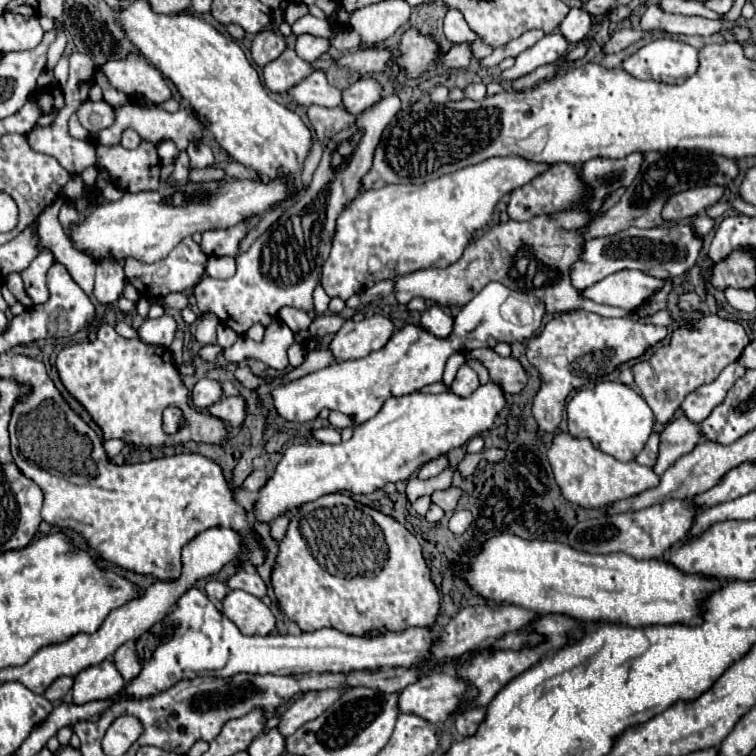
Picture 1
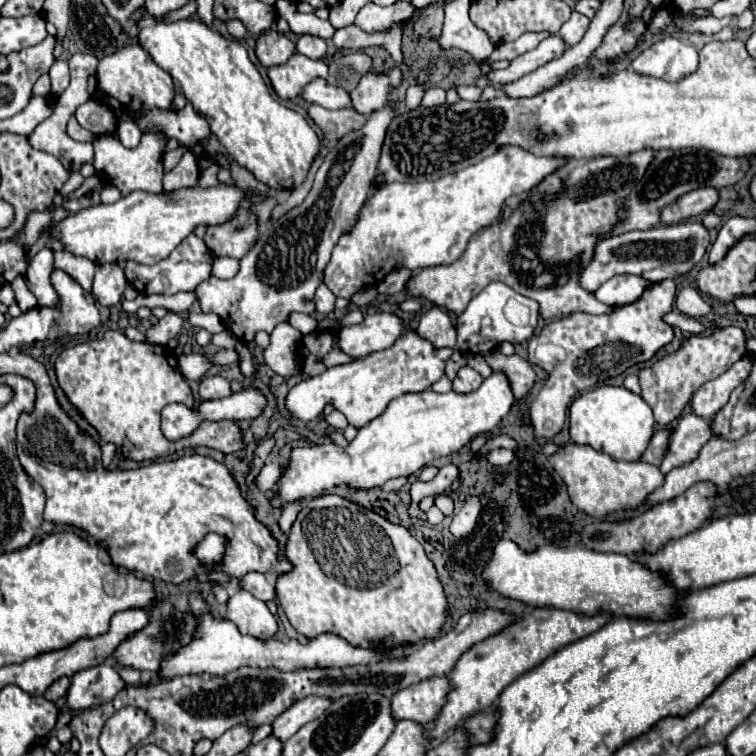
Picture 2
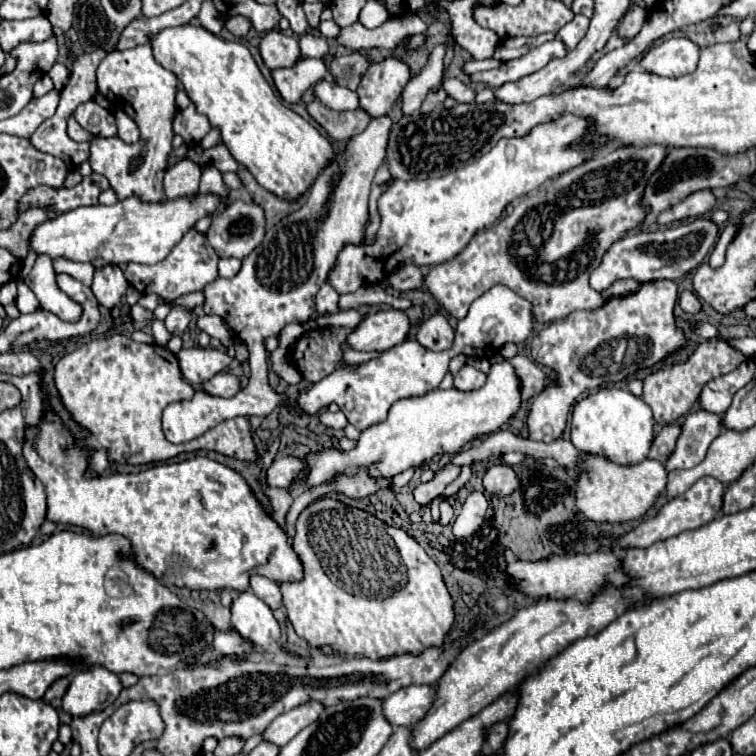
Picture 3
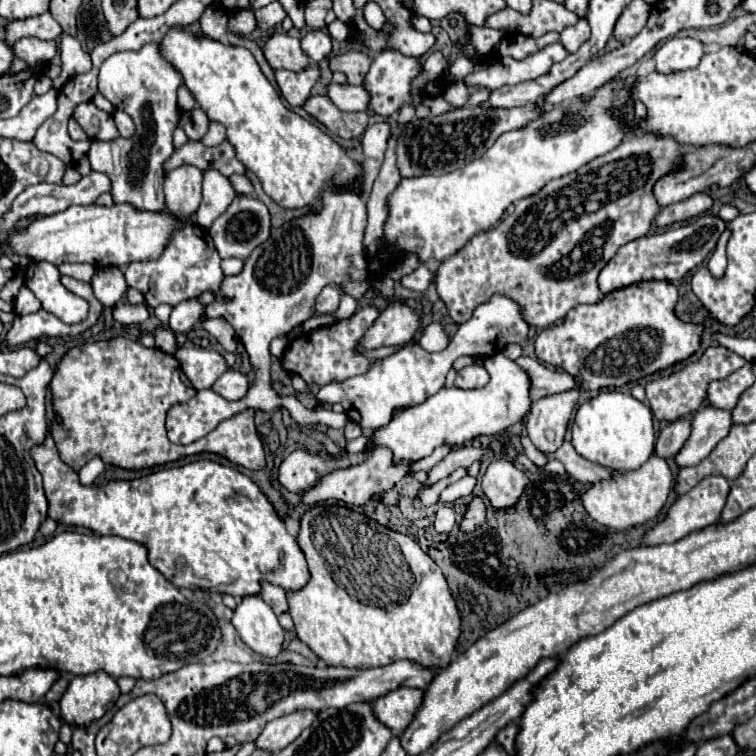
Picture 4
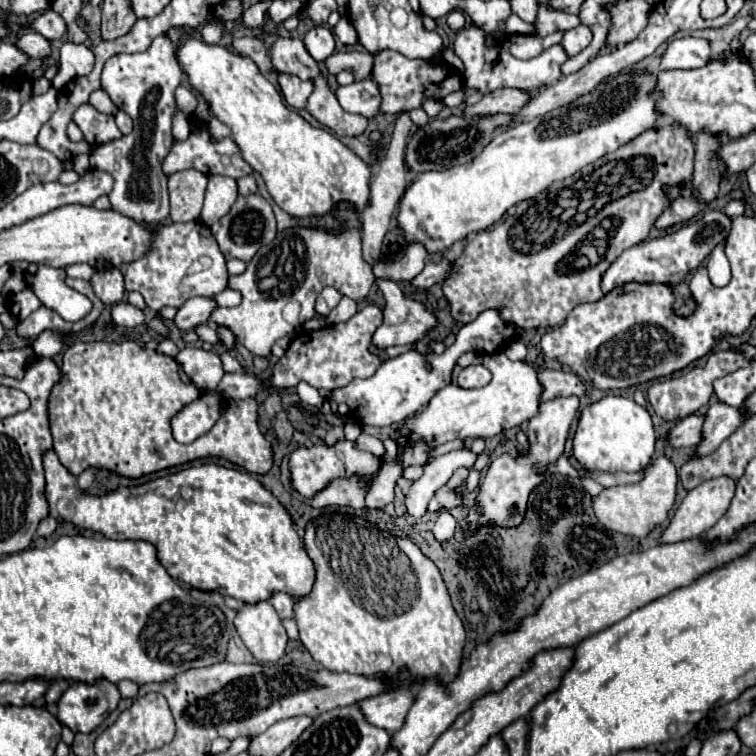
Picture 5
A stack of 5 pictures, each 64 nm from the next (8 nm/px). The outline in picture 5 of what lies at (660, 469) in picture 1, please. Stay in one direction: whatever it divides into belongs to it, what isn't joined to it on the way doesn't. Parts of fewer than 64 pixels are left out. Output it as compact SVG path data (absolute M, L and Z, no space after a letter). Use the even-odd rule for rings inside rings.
M720 402L710 404L704 412L702 438L696 444L694 456L712 454L720 446L720 442L726 440L742 422L744 422L744 414L740 414L740 408L724 406Z

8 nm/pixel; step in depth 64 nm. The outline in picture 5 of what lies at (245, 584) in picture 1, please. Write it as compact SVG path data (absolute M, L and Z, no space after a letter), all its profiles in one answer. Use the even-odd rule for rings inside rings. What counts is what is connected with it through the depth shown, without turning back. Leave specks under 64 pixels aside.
M274 592L274 594L268 598L268 602L276 608L276 612L278 612L280 618L292 618L292 616L294 616L294 610L292 610L294 600L292 600L292 596L288 596L288 594L284 594L284 592Z

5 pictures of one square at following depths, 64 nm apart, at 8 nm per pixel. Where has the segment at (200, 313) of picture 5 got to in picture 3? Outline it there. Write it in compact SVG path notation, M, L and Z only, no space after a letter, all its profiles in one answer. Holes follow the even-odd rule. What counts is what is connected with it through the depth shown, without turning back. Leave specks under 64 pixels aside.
M174 306L164 320L164 326L170 334L184 334L184 330L188 328L188 322L190 322L190 310Z

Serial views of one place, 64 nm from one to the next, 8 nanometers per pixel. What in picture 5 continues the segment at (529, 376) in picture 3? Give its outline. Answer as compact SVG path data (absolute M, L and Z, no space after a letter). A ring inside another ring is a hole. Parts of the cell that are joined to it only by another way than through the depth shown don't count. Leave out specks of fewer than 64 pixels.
M528 362L538 370L538 382L542 386L542 400L552 400L558 396L582 396L586 392L582 380L574 372L564 372L564 370L550 370L540 364Z

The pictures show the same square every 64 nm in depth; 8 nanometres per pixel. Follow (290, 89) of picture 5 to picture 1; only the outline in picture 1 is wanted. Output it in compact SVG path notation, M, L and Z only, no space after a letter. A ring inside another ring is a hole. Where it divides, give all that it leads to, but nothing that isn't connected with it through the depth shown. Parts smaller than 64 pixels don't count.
M288 38L286 42L288 42L286 50L276 60L268 62L262 70L266 88L278 94L284 94L288 86L294 86L296 82L300 82L300 78L312 74L312 66L302 58L298 58L298 54L294 52L294 38Z

